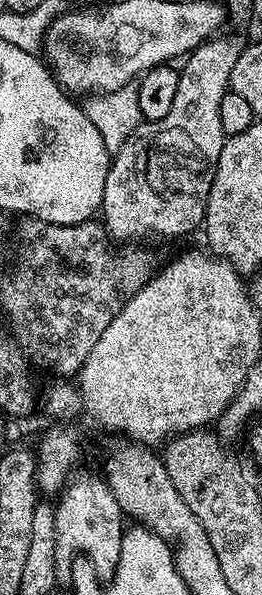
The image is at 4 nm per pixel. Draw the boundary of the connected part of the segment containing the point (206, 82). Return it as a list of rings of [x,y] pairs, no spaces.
[[[223,35],[206,40],[182,61],[177,94],[169,114],[160,120],[139,124],[137,130],[133,130],[133,134],[129,134],[126,142],[119,147],[119,151],[114,153],[105,178],[105,194],[101,205],[101,220],[112,241],[143,242],[146,236],[183,236],[202,225],[217,158],[221,158],[225,139],[221,130],[221,98],[229,90],[231,71],[233,66],[237,66],[237,58],[245,47],[244,41],[239,41],[237,37]]]

